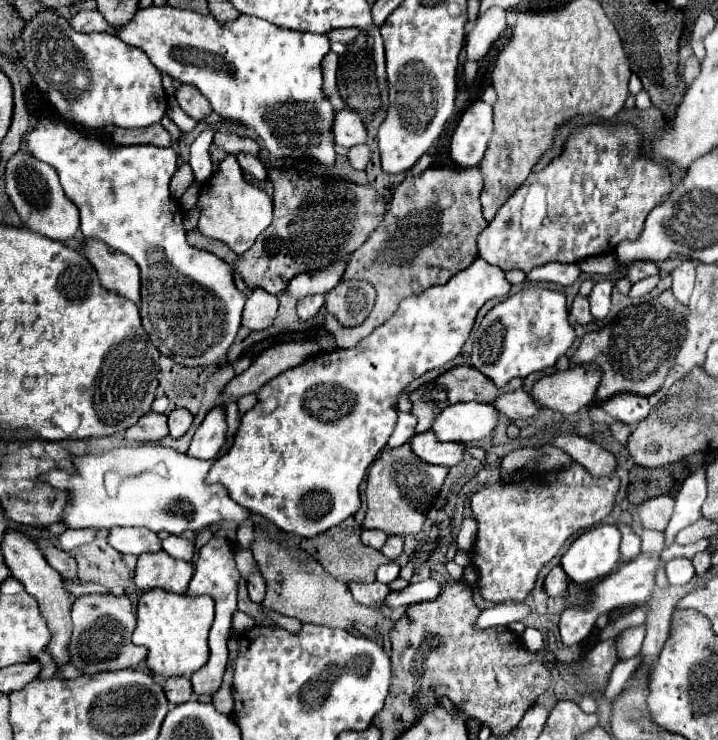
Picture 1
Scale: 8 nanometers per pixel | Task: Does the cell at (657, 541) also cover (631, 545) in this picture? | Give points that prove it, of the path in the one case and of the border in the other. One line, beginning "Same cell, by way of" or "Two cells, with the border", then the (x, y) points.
Two cells, with the border (630, 522), (632, 524), (632, 528), (635, 530), (635, 533), (641, 538), (642, 552)

